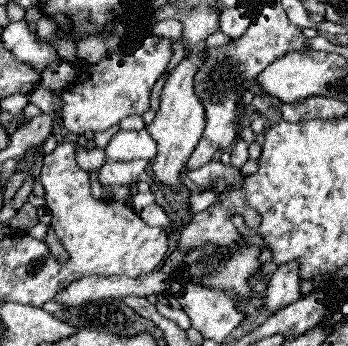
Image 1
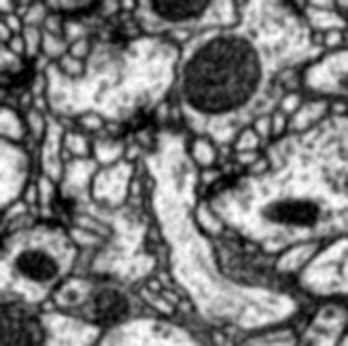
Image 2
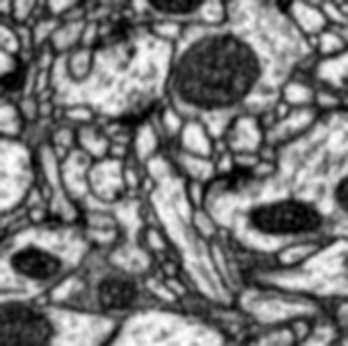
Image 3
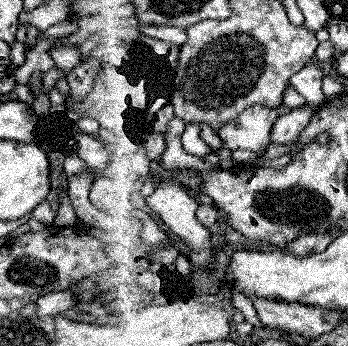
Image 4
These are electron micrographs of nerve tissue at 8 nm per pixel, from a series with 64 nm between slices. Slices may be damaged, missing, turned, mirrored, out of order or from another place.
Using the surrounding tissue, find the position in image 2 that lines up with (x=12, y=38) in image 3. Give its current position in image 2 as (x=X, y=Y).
(x=5, y=31)

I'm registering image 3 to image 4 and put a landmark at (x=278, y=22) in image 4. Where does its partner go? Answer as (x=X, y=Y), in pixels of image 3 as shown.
(x=269, y=29)

